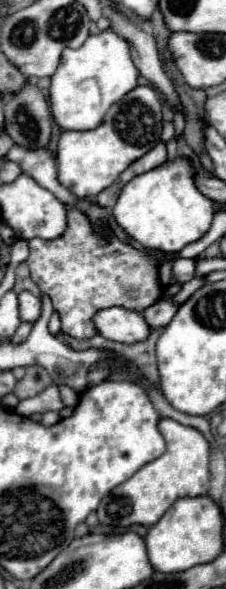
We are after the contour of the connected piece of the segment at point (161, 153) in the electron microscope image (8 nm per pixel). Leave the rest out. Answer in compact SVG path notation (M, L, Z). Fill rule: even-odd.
M157 142L155 148L151 148L143 158L135 160L135 162L133 162L133 164L119 176L117 184L127 184L131 178L135 178L135 176L139 176L139 174L143 174L143 172L147 172L147 170L151 170L151 168L163 164L165 160L167 160L167 148L165 148L165 142Z

